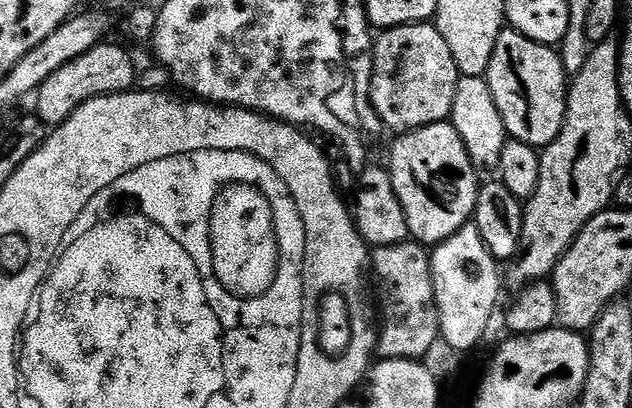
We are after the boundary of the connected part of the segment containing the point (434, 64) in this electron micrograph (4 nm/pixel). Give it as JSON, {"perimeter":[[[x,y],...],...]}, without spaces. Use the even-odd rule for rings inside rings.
{"perimeter":[[[424,22],[424,30],[418,32],[408,32],[408,44],[410,46],[404,52],[404,68],[402,68],[402,78],[398,88],[412,88],[416,84],[416,110],[400,110],[400,114],[386,114],[388,120],[383,127],[388,130],[396,131],[396,134],[407,134],[420,128],[426,128],[431,124],[443,124],[451,117],[452,107],[454,106],[454,96],[458,90],[460,81],[460,71],[454,62],[454,54],[450,54],[450,46],[446,46],[446,38],[436,29],[435,23]],[[424,72],[424,74],[422,74]],[[408,82],[408,86],[406,86]]]}

